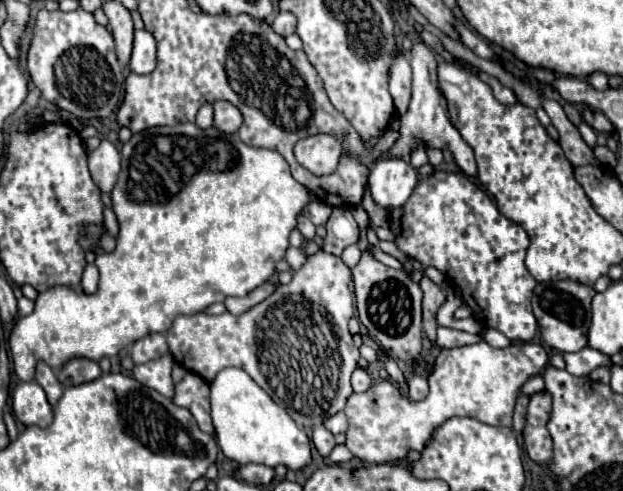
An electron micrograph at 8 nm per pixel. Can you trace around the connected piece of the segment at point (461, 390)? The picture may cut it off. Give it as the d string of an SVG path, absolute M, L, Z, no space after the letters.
M475 342L469 346L461 348L451 348L451 350L441 350L433 372L429 374L429 396L421 402L409 402L399 386L391 380L381 380L375 386L371 386L363 394L351 394L345 404L345 414L349 420L349 430L347 430L347 442L345 446L353 452L355 458L367 464L383 464L383 462L399 462L407 458L409 450L423 450L425 440L449 418L453 416L467 416L475 418L483 424L489 426L511 426L513 422L513 408L515 400L519 396L519 388L525 384L527 378L539 374L547 366L549 358L545 350L539 344L533 342L521 342L521 344L511 344L507 348L491 348L487 342Z

